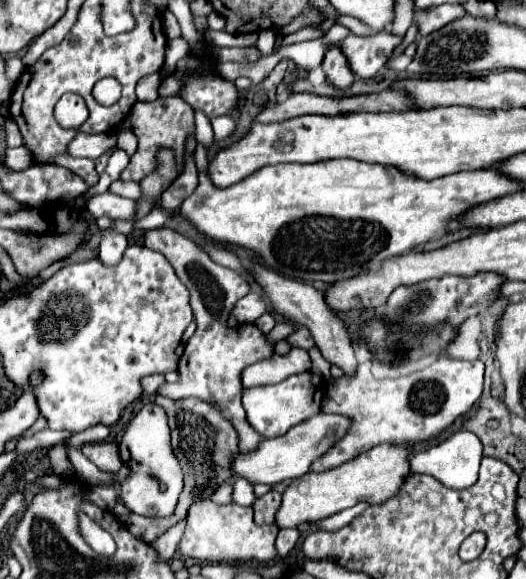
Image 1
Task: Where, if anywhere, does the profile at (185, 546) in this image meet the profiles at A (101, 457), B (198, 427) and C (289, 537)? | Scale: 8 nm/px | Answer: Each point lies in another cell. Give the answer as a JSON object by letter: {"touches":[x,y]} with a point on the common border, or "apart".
{"A":"apart","B":{"touches":[196,501]},"C":{"touches":[274,544]}}

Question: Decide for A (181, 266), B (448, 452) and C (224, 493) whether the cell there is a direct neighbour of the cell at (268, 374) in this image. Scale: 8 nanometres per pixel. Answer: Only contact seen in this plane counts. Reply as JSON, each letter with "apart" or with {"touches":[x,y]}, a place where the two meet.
{"A":{"touches":[250,365]},"B":"apart","C":"apart"}

